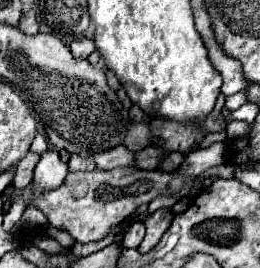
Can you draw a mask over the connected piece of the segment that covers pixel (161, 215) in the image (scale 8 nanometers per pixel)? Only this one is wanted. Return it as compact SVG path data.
M160 208L160 210L152 212L144 220L144 226L146 226L146 238L144 238L144 242L158 242L160 236L168 230L172 218L174 218L172 208Z

